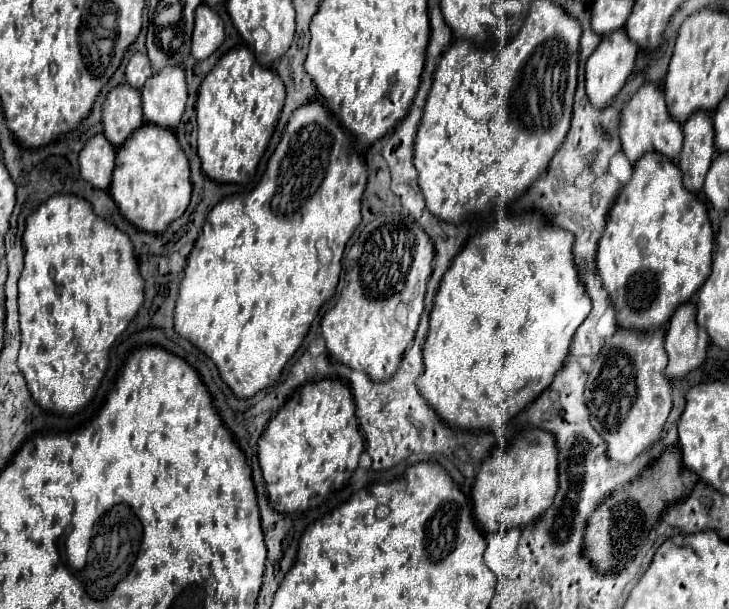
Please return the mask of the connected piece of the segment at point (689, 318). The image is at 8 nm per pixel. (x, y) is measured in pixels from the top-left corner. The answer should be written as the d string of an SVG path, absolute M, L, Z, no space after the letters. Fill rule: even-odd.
M694 303L680 305L674 311L666 331L666 353L670 359L666 375L670 379L680 379L702 365L709 344L707 332L696 323Z

